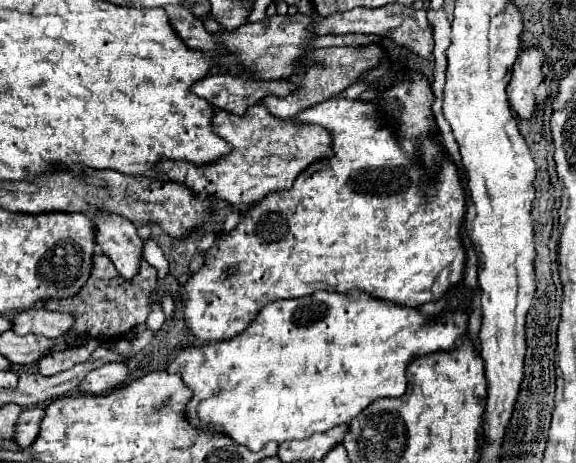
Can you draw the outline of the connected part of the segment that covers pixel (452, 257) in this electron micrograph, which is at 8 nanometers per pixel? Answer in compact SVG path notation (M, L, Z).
M333 97L329 101L323 101L319 105L313 105L309 109L299 111L293 117L295 123L301 125L321 125L323 129L329 131L331 135L331 157L323 157L315 163L311 163L307 169L303 169L303 173L299 173L299 177L295 179L293 187L289 191L275 191L269 193L267 197L263 197L261 201L257 201L255 205L249 207L247 213L241 215L241 221L237 227L233 227L231 231L221 231L213 243L211 249L203 251L203 265L197 271L189 271L189 277L185 281L185 293L183 293L183 313L185 313L185 325L189 327L189 331L203 341L223 341L223 339L231 339L237 333L241 333L257 315L259 309L263 309L267 303L275 301L275 299L295 299L295 297L305 297L317 291L337 291L337 293L349 293L353 289L363 291L375 299L381 301L389 301L393 305L401 305L401 307L417 307L429 301L437 301L445 295L445 291L449 291L451 287L455 287L457 283L463 281L463 269L465 269L465 249L461 245L461 235L459 235L459 221L463 219L465 213L465 191L461 187L461 179L457 175L455 165L451 163L451 159L445 159L443 163L443 171L441 171L441 199L425 199L423 193L423 175L421 169L415 165L415 161L411 161L405 151L399 147L395 133L391 131L389 123L385 117L381 117L379 109L375 103L367 103L367 101L359 101L359 99L339 99Z

